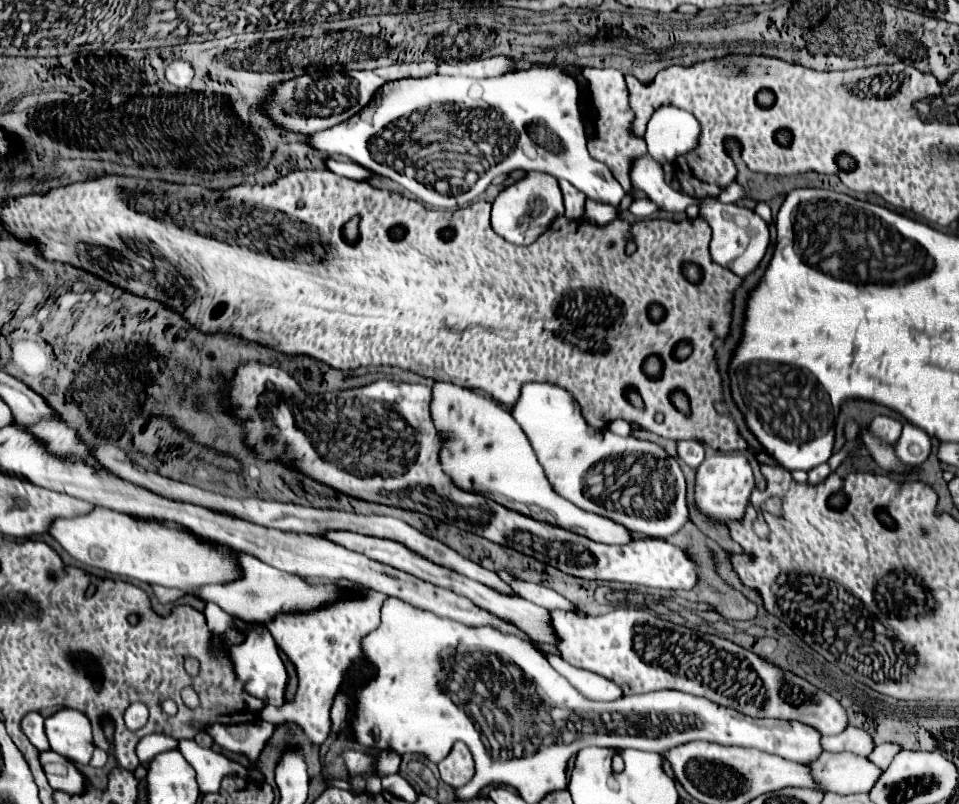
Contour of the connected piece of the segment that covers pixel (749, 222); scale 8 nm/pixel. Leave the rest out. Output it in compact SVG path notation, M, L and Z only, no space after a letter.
M696 198L700 206L700 216L710 224L712 228L712 242L710 242L710 254L712 260L724 268L730 268L738 276L752 274L758 264L762 262L766 250L768 250L768 224L752 210L738 206L738 204L724 204L718 198Z

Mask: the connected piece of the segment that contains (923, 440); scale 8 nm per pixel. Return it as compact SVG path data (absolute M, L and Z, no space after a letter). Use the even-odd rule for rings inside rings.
M904 424L902 438L894 444L896 458L906 466L918 466L922 464L930 454L930 438L924 430L918 430L914 424Z

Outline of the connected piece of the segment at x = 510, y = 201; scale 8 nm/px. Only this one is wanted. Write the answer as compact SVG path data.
M528 172L524 180L504 188L498 194L498 198L492 202L492 228L504 240L518 244L518 246L526 246L534 242L540 234L544 234L550 222L558 214L564 214L564 204L562 204L562 192L558 188L556 178L548 174Z

